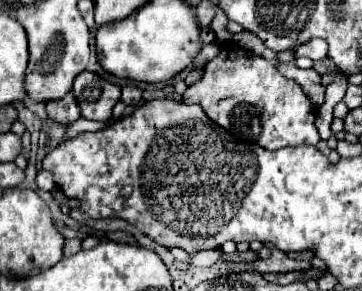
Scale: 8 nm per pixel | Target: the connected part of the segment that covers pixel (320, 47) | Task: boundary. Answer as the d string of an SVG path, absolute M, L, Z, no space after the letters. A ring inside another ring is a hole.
M312 39L294 49L294 57L310 57L310 59L326 59L328 43L324 39Z

